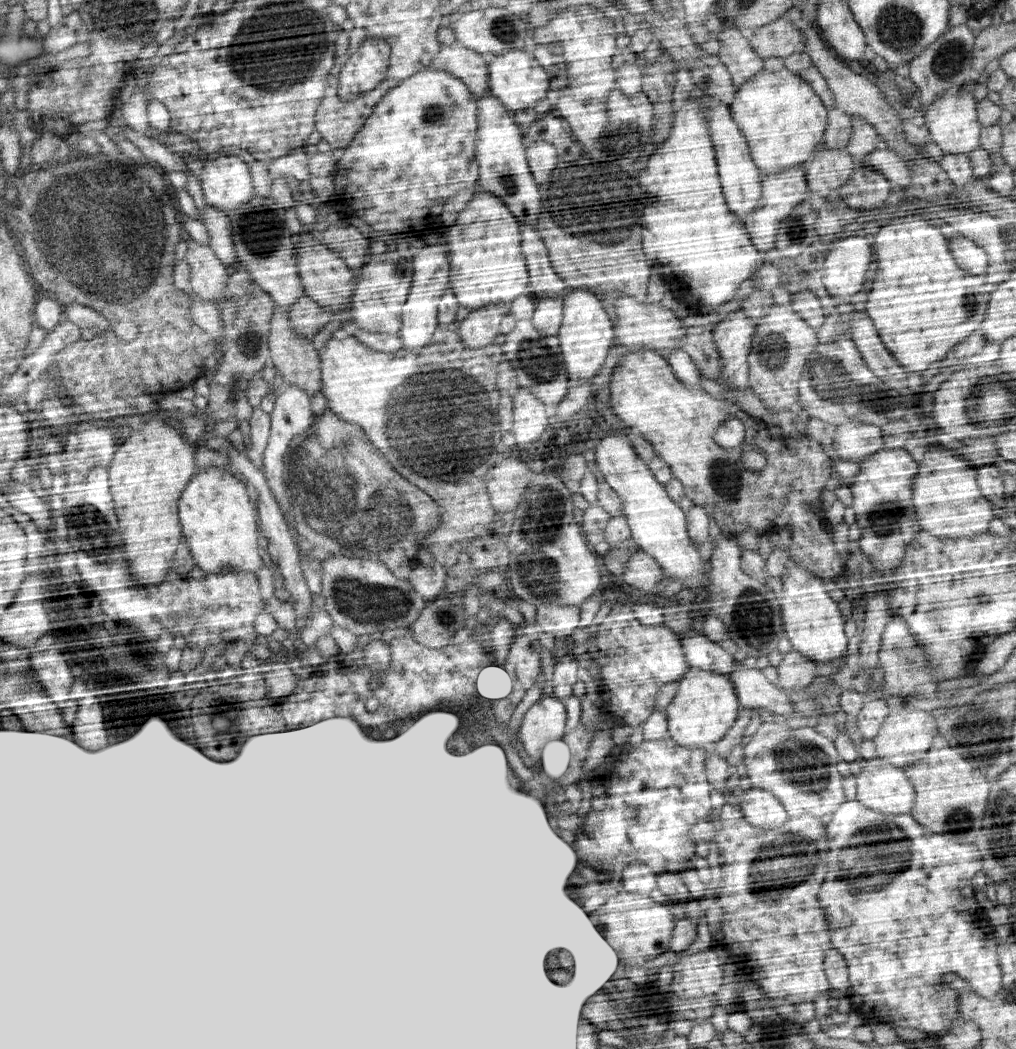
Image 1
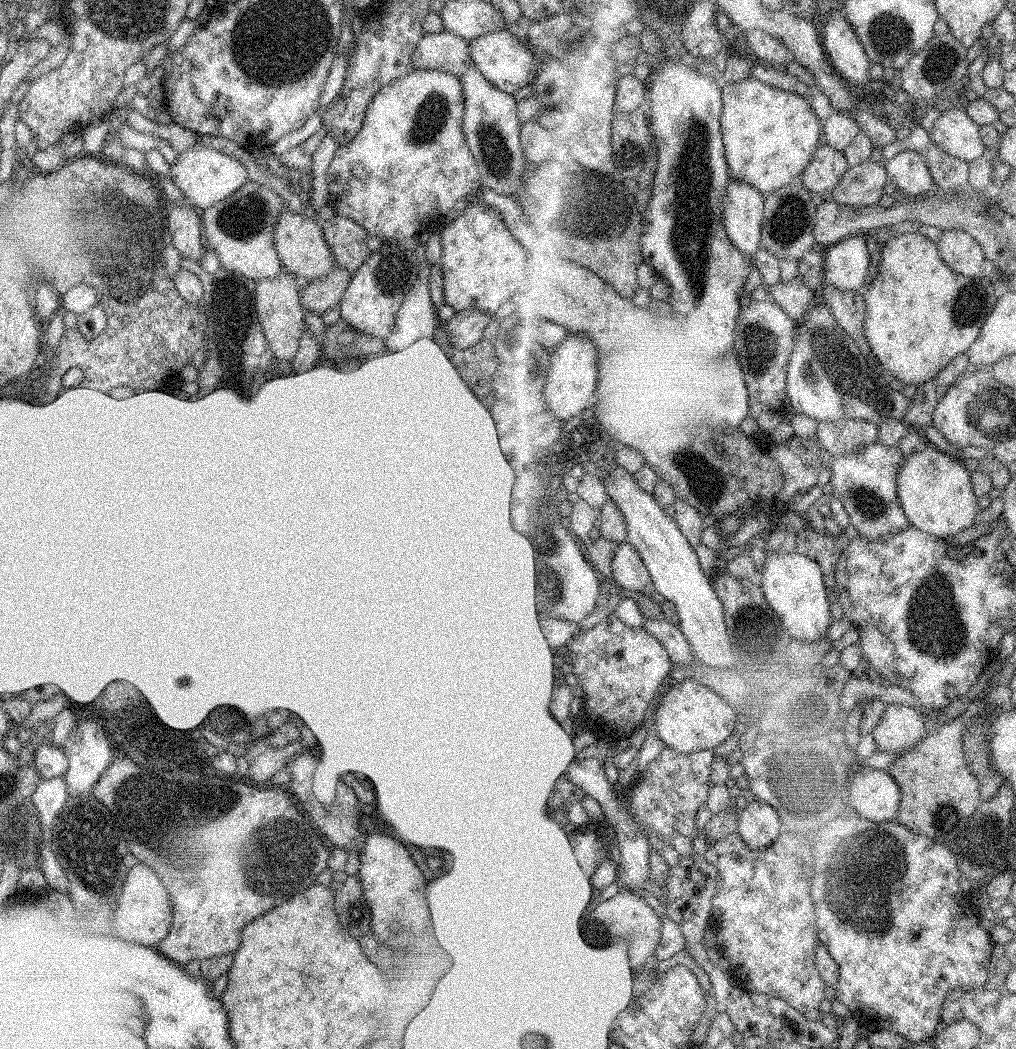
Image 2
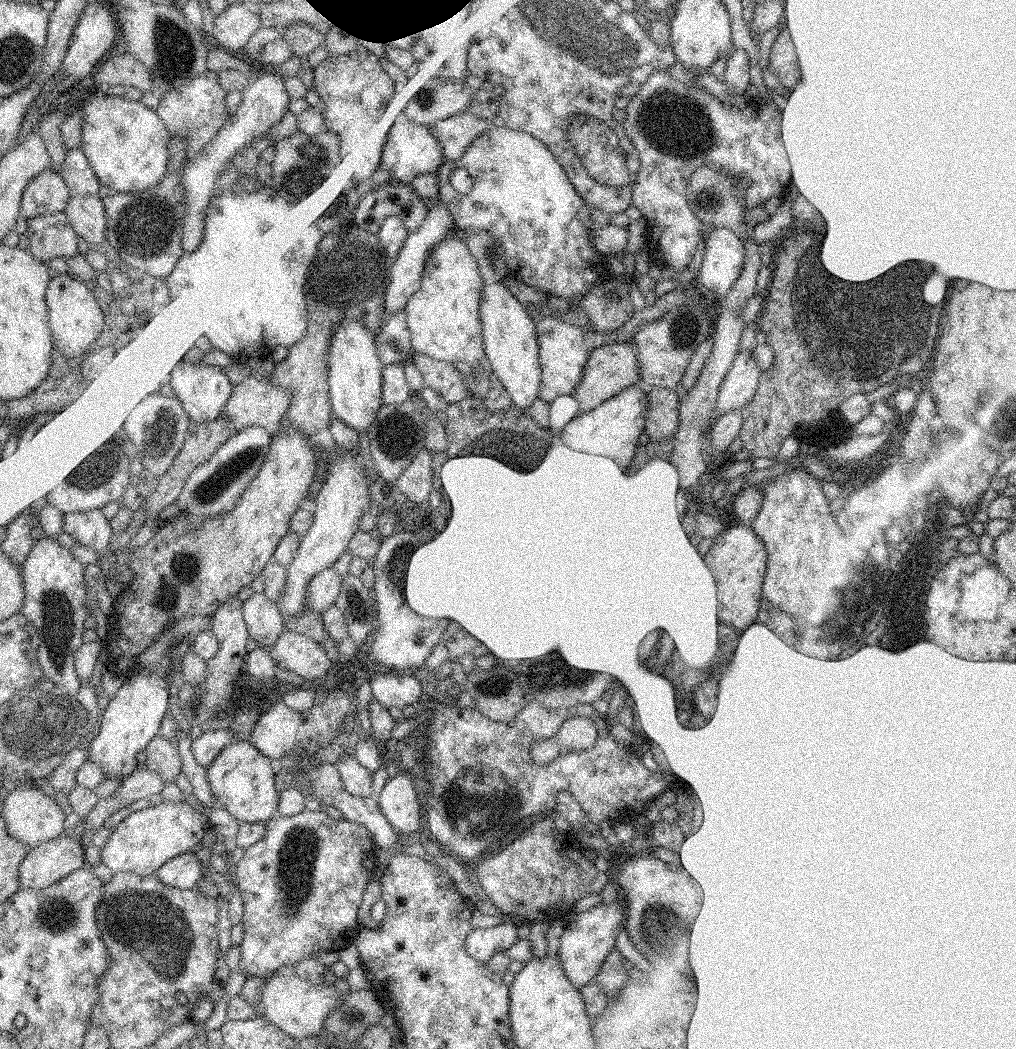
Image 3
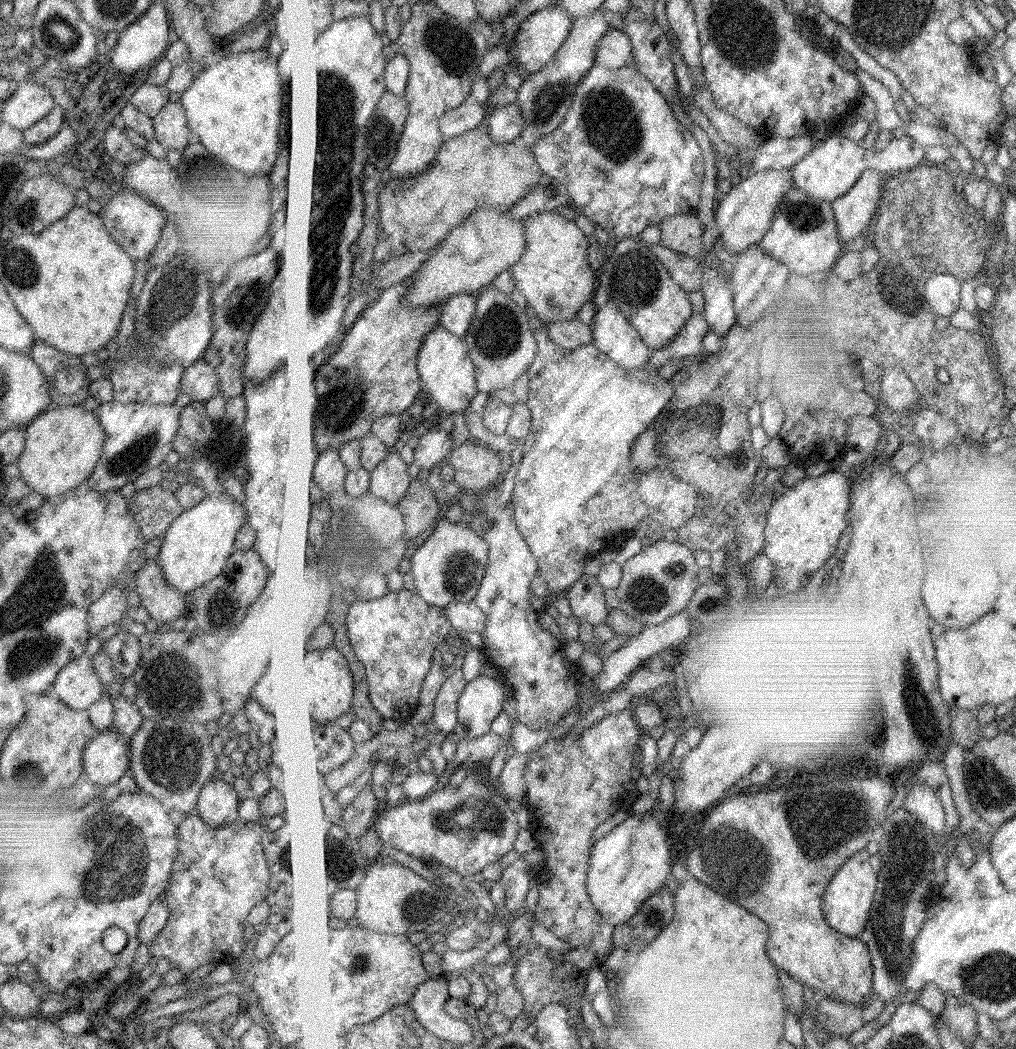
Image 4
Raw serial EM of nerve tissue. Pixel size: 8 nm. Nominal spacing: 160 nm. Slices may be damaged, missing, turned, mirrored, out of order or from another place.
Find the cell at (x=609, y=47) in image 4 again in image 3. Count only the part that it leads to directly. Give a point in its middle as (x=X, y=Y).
(x=452, y=135)

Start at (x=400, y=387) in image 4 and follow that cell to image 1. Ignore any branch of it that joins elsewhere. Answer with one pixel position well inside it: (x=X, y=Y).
(x=680, y=422)

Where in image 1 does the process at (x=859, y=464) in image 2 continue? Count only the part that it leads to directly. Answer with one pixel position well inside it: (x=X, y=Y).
(x=880, y=494)

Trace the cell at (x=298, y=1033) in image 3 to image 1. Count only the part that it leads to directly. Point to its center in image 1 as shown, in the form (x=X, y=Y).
(x=632, y=930)

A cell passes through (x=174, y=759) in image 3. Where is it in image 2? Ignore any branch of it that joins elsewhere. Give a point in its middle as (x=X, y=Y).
(x=802, y=658)

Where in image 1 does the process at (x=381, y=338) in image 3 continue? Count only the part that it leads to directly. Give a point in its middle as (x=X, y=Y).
(x=541, y=277)

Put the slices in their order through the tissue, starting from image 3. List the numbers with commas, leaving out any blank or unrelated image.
3, 1, 2, 4

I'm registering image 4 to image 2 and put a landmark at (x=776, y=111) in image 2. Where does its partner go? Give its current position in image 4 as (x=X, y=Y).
(x=219, y=81)

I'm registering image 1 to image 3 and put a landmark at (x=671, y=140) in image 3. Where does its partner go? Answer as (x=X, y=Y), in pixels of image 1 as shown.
(x=283, y=64)

